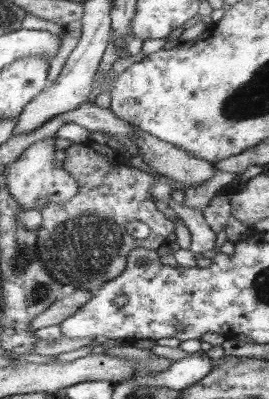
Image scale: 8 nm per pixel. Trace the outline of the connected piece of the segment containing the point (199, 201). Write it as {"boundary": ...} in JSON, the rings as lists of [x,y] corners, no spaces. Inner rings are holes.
{"boundary":[[[215,168],[213,178],[209,181],[205,181],[196,187],[185,185],[183,204],[192,209],[201,209],[201,212],[204,212],[209,206],[209,201],[226,186],[230,185],[235,176],[235,173],[223,172]]]}

